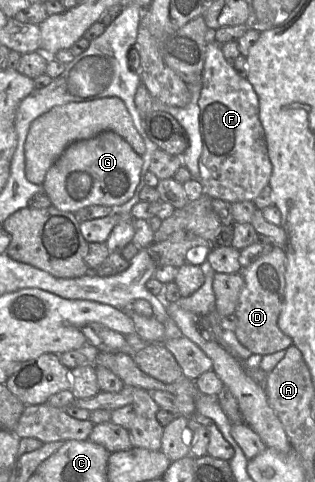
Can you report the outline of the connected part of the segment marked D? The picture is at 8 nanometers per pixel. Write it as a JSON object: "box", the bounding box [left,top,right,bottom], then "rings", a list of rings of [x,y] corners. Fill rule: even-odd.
{"box":[234,245,292,355],"rings":[[[273,245],[269,254],[242,268],[244,287],[239,295],[234,314],[237,326],[234,333],[240,343],[254,354],[268,355],[286,350],[292,339],[278,327],[278,317],[285,298],[286,253],[284,248]]]}

